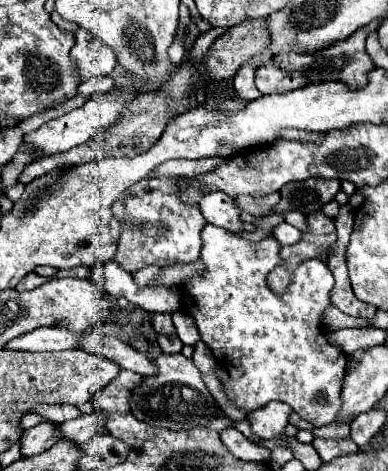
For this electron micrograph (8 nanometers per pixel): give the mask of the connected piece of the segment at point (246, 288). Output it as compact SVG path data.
M207 224L203 228L201 250L201 260L205 262L207 270L193 276L193 280L185 286L185 308L195 318L201 340L211 350L217 364L225 366L229 372L229 382L227 386L223 386L223 392L227 394L227 400L231 404L249 414L271 400L279 400L289 404L303 420L311 422L313 426L327 426L335 422L341 410L341 386L347 366L343 350L327 342L327 330L319 320L321 312L331 306L329 290L333 290L335 280L331 270L321 260L305 260L295 270L291 286L285 290L285 294L277 296L267 286L267 274L277 264L281 264L279 248L281 244L275 238L251 242L233 236L219 226Z

